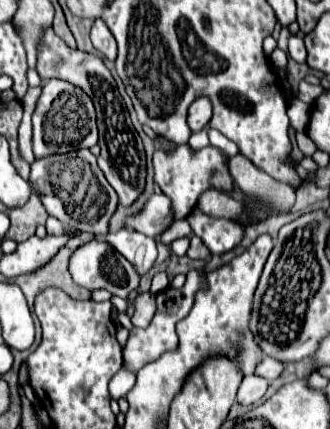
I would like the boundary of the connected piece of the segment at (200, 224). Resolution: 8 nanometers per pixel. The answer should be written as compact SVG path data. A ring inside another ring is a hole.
M195 208L187 216L187 222L191 224L193 234L199 236L205 242L205 246L211 250L211 254L217 254L217 256L237 248L241 240L245 238L245 230L237 222L223 220L223 218L211 218L203 214L199 208Z

